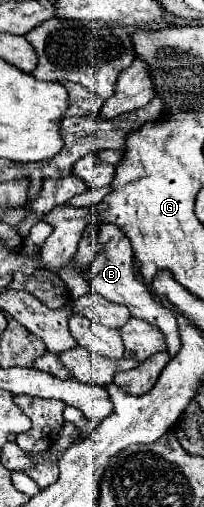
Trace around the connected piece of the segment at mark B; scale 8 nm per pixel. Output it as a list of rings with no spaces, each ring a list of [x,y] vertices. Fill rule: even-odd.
[[[105,223],[101,227],[101,233],[99,233],[99,241],[103,245],[103,253],[97,255],[91,263],[91,269],[89,269],[89,283],[91,283],[91,289],[97,291],[99,295],[103,295],[105,299],[109,301],[115,301],[115,303],[121,303],[121,305],[127,305],[131,309],[131,315],[137,317],[137,319],[143,319],[143,321],[149,321],[151,325],[159,327],[167,339],[167,347],[169,347],[169,355],[175,355],[181,347],[181,341],[179,341],[179,329],[177,329],[177,317],[175,317],[175,311],[169,309],[169,307],[163,307],[159,301],[155,301],[155,297],[151,297],[149,293],[149,287],[137,279],[135,275],[135,267],[133,267],[133,251],[131,251],[131,243],[127,241],[127,237],[111,223]]]

